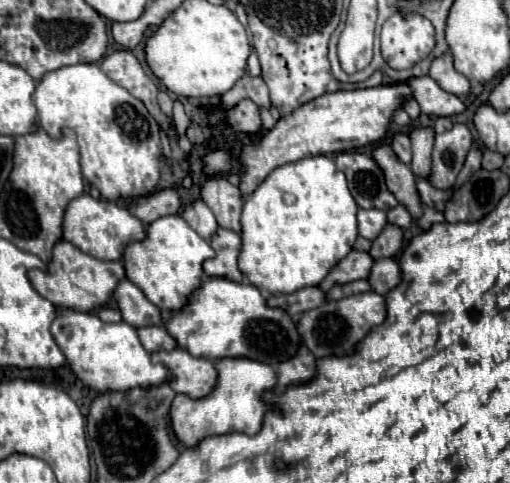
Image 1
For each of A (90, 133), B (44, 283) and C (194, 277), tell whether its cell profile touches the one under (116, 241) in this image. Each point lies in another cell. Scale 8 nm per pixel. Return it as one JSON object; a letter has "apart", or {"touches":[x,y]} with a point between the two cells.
{"A":{"touches":[108,199]},"B":{"touches":[89,253]},"C":{"touches":[135,241]}}

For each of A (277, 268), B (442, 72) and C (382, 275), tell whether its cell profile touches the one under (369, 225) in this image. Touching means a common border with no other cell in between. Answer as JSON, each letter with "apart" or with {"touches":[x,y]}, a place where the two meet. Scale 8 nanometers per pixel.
{"A":{"touches":[357,221]},"B":"apart","C":"apart"}

